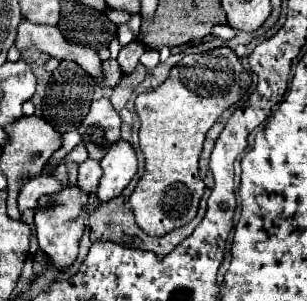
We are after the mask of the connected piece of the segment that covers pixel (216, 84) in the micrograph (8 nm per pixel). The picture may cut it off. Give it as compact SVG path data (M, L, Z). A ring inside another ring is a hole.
M220 47L200 55L186 55L160 87L136 97L146 173L132 191L130 205L144 233L162 237L196 217L204 193L204 181L198 173L204 135L222 111L242 99L250 83L252 79L236 53L230 47Z

